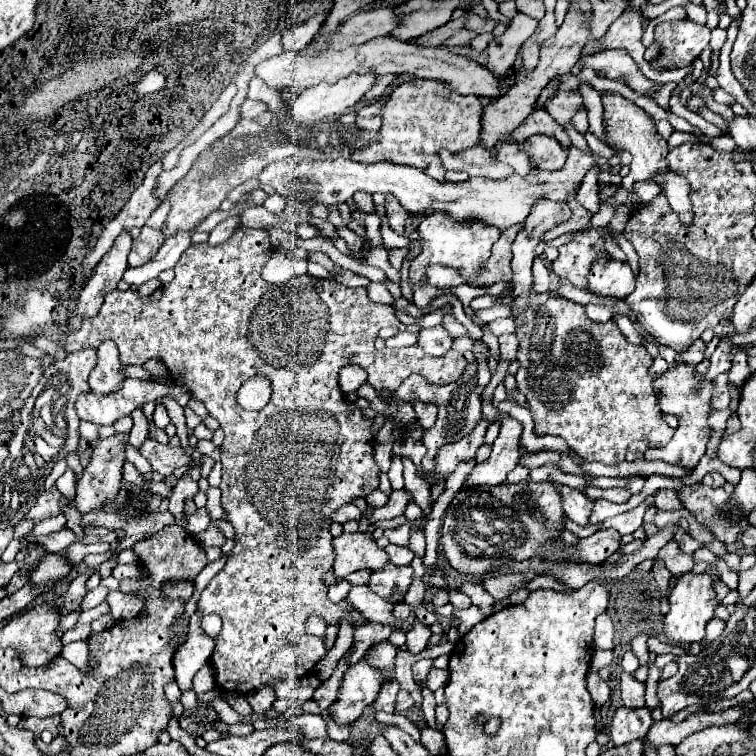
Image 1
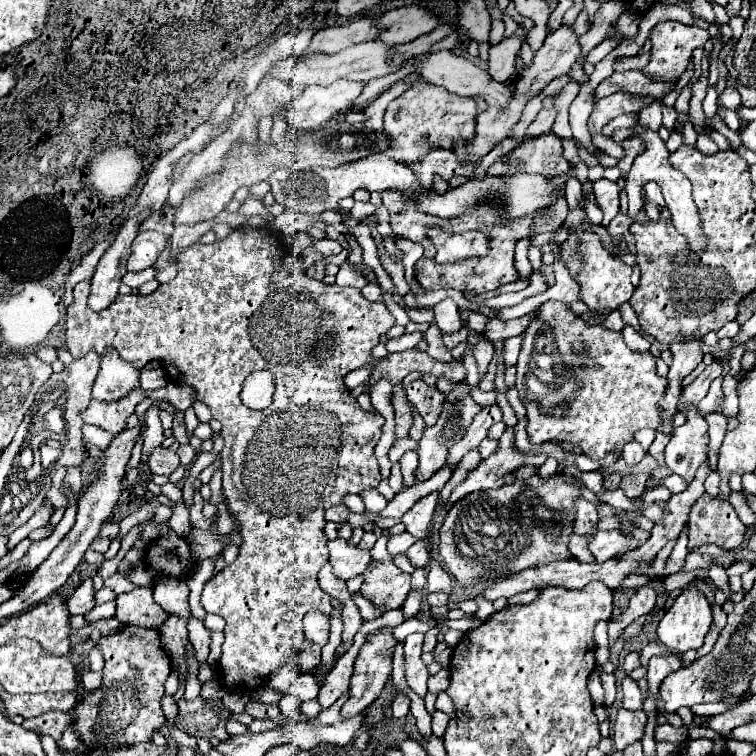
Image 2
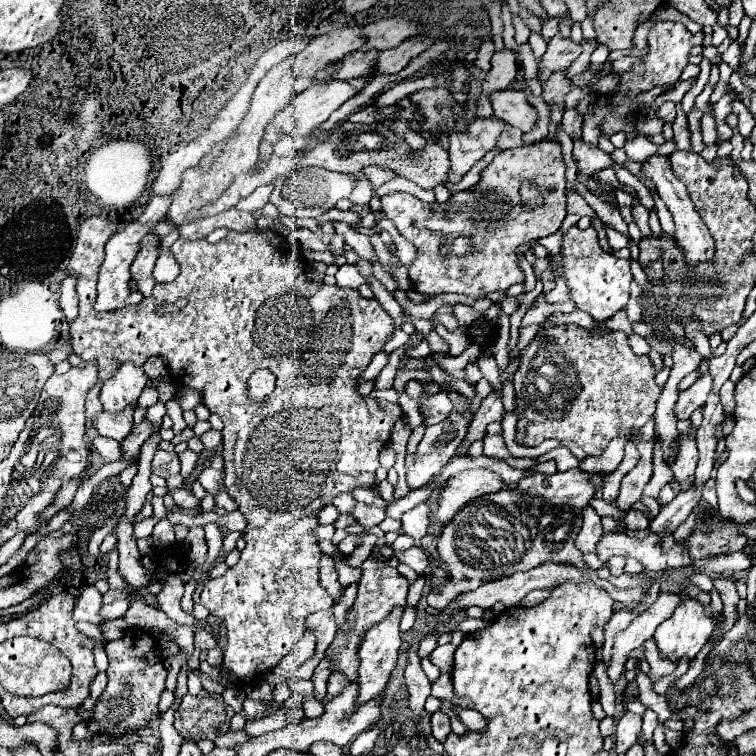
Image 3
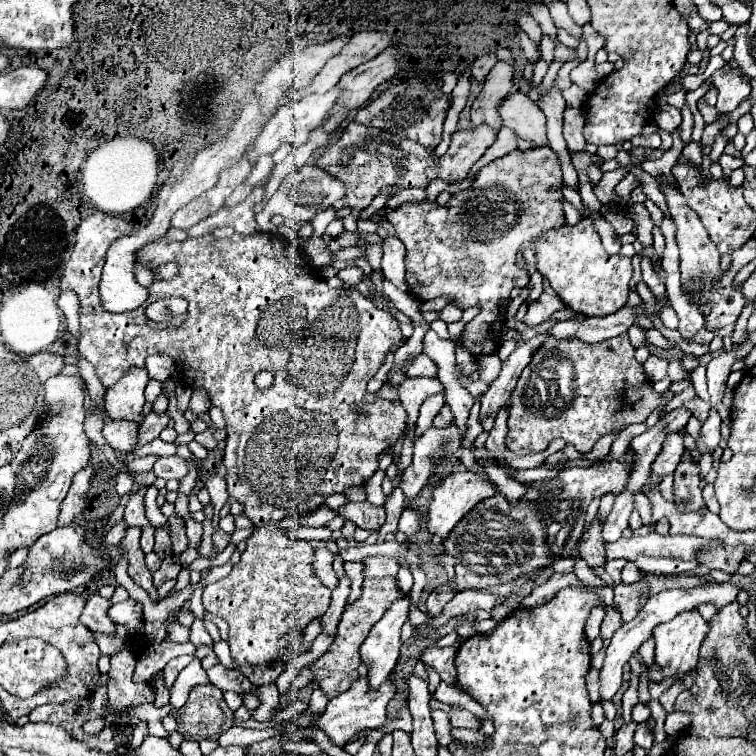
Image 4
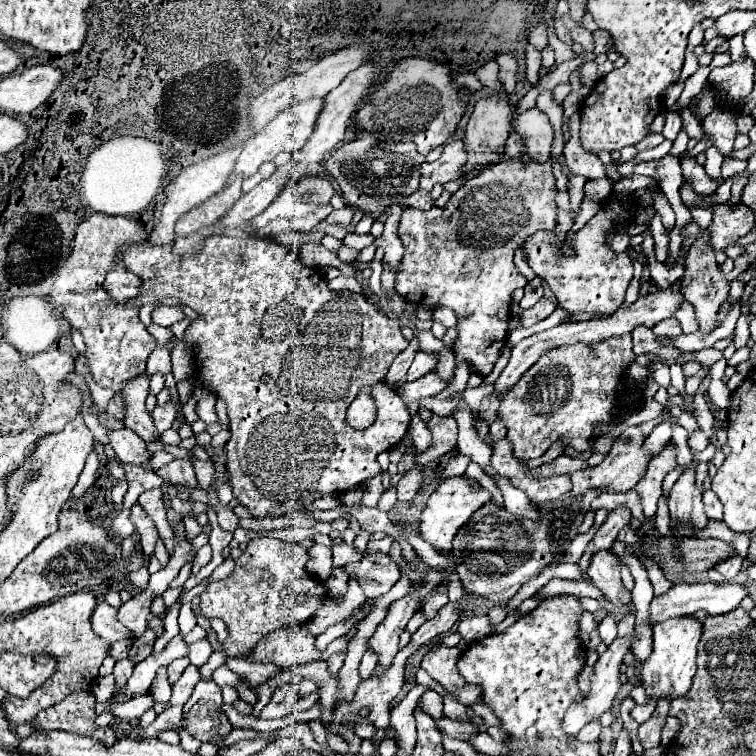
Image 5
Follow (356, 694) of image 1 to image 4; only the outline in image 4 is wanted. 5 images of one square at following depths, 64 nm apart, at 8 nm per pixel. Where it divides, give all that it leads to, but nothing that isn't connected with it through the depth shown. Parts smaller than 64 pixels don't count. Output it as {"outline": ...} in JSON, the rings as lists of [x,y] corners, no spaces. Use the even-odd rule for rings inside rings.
{"outline":[[[404,596],[396,600],[396,604],[392,604],[388,612],[372,626],[372,632],[360,646],[362,662],[366,662],[370,668],[368,678],[372,688],[378,688],[396,666],[400,656],[400,628],[408,620],[408,614],[410,598]]]}

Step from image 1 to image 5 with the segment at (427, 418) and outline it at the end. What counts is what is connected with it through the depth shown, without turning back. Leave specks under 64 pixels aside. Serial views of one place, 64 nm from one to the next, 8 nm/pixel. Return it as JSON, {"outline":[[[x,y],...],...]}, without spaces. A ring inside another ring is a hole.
{"outline":[[[432,418],[426,422],[432,432],[432,444],[415,458],[415,463],[420,468],[428,466],[430,462],[438,460],[444,454],[455,450],[457,447],[458,428],[454,418]]]}

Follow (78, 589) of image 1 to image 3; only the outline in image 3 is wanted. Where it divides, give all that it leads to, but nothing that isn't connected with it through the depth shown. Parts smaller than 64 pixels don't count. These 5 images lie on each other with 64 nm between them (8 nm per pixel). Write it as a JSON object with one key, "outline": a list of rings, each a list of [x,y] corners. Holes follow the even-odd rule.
{"outline":[[[88,586],[82,590],[82,594],[76,598],[76,608],[74,608],[74,618],[76,620],[86,620],[92,622],[96,626],[100,626],[102,622],[106,622],[100,616],[100,608],[102,608],[102,594],[94,588]]]}

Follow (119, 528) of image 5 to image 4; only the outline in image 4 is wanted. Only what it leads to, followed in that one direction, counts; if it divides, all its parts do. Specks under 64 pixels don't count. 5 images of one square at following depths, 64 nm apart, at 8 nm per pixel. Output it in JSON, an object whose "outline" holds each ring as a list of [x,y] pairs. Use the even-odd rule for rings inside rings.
{"outline":[[[122,520],[122,526],[110,528],[110,532],[106,534],[102,544],[104,544],[104,546],[116,546],[116,544],[120,544],[120,540],[126,536],[126,530],[128,530],[128,524]]]}

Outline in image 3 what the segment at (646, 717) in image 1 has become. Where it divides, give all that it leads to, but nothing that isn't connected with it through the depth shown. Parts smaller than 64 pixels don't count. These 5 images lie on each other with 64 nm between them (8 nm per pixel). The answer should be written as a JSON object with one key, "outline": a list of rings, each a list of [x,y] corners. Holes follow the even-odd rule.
{"outline":[[[626,712],[622,716],[622,720],[618,722],[618,730],[616,730],[616,752],[622,754],[622,752],[628,752],[630,746],[636,744],[638,740],[638,732],[642,728],[642,718],[632,714],[632,712]]]}

